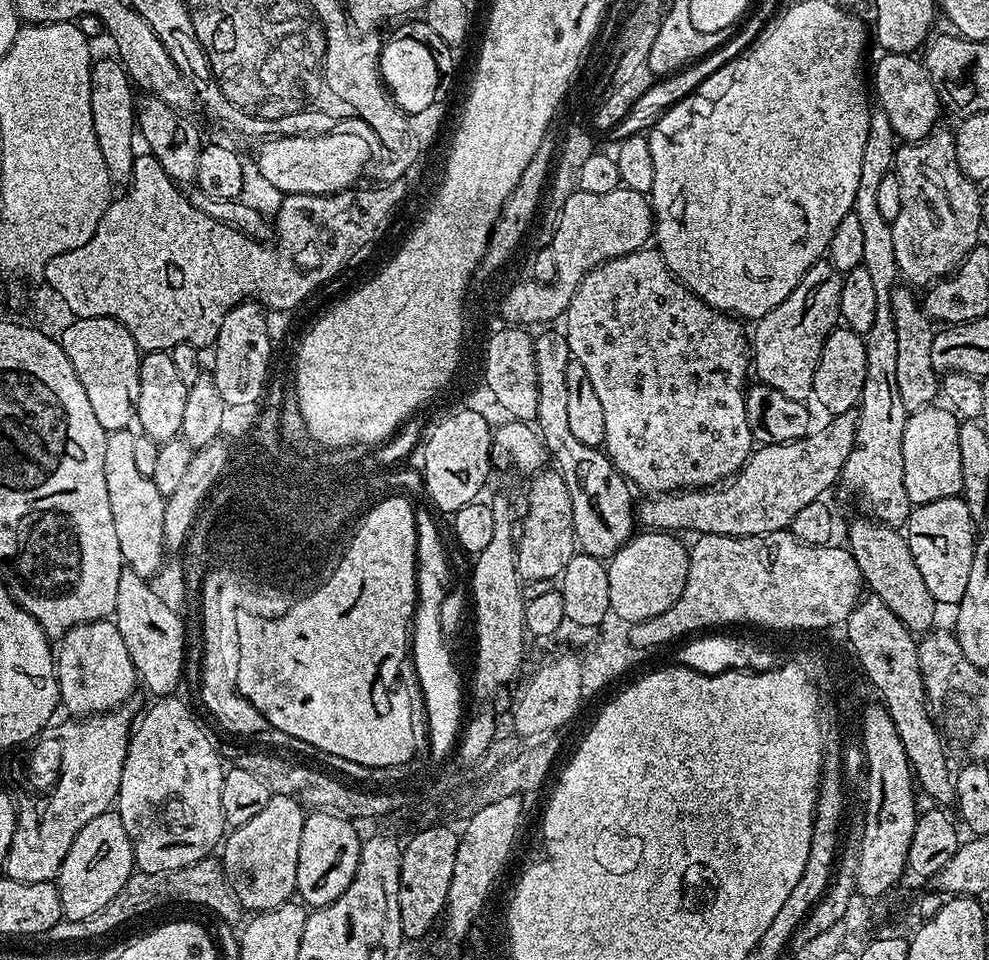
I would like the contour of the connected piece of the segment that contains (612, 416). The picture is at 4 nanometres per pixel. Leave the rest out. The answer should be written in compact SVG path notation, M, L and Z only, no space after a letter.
M645 246L636 252L597 264L594 270L590 270L582 278L578 290L574 290L574 298L570 298L568 311L562 317L562 331L572 351L572 359L582 362L594 391L598 393L602 418L606 418L603 451L608 453L614 467L624 475L633 489L641 488L641 493L655 494L683 492L690 488L715 488L723 485L729 478L735 477L748 461L754 451L754 441L750 434L750 422L746 422L744 379L750 376L750 340L746 332L744 336L743 326L745 327L737 317L729 316L727 312L719 312L706 302L702 302L702 298L695 296L668 269L659 251L652 246Z

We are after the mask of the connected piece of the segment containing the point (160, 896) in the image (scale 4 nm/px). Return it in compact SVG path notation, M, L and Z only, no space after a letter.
M209 858L173 872L150 874L139 870L133 871L126 886L122 886L122 890L114 894L114 898L102 911L85 920L61 918L52 928L50 936L56 940L92 940L95 936L104 936L107 932L122 927L127 920L132 920L151 908L160 908L163 904L170 903L171 900L176 904L197 904L200 908L209 908L214 915L221 916L224 920L232 920L236 912L238 913L236 898L228 886L228 879L224 877L223 863L219 859Z

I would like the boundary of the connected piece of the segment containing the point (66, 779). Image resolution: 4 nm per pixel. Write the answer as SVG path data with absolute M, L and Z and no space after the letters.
M121 706L111 712L97 712L94 716L68 718L64 723L64 776L60 776L60 784L52 788L52 796L48 796L48 804L44 808L36 808L32 816L24 816L24 820L16 820L14 838L10 842L10 850L2 861L3 875L10 880L23 884L30 882L55 881L60 872L62 862L82 826L90 822L98 814L109 811L117 803L122 782L122 766L126 762L128 742L134 731L134 716Z

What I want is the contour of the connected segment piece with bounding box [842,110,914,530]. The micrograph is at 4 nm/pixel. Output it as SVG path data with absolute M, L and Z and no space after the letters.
M876 110L868 117L866 146L862 150L862 171L858 178L858 194L854 194L852 211L862 226L864 259L863 268L874 281L874 294L878 297L878 310L874 313L874 326L864 337L866 346L866 382L862 386L856 437L850 450L850 458L844 464L842 484L845 484L864 503L869 517L889 528L903 529L912 513L913 505L906 494L906 482L902 470L902 430L906 430L909 412L902 406L898 395L898 341L894 331L892 292L898 286L900 267L894 258L894 234L889 220L882 218L878 210L878 185L882 178L893 175L896 163L898 137L890 126L890 118Z

